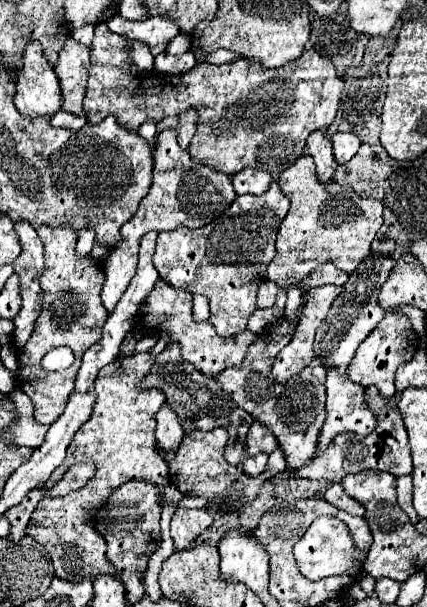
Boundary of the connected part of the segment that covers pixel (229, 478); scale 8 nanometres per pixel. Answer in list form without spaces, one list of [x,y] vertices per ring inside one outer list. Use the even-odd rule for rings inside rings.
[[[213,429],[213,431],[193,431],[189,435],[183,437],[179,449],[175,453],[165,453],[165,451],[159,451],[169,467],[169,483],[175,485],[183,495],[193,495],[193,497],[205,497],[211,505],[207,505],[209,509],[213,507],[213,513],[215,511],[221,511],[221,513],[229,513],[229,511],[237,511],[241,509],[243,505],[251,503],[263,481],[271,479],[273,475],[277,473],[283,473],[287,469],[287,463],[285,463],[285,455],[281,449],[277,449],[275,453],[269,455],[269,463],[267,463],[267,469],[257,475],[257,477],[251,477],[247,475],[239,467],[233,467],[225,461],[223,453],[225,453],[225,447],[227,447],[227,431],[225,429]]]

